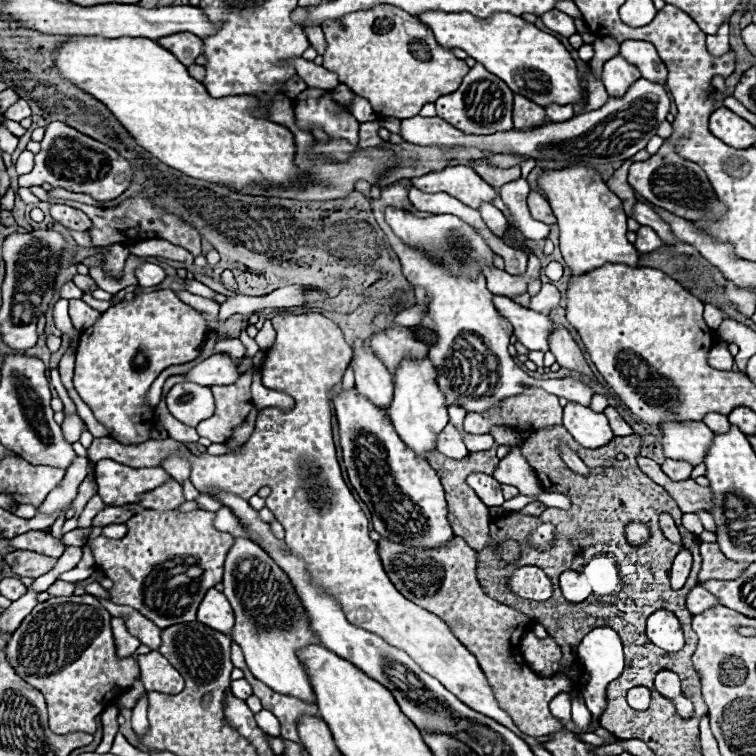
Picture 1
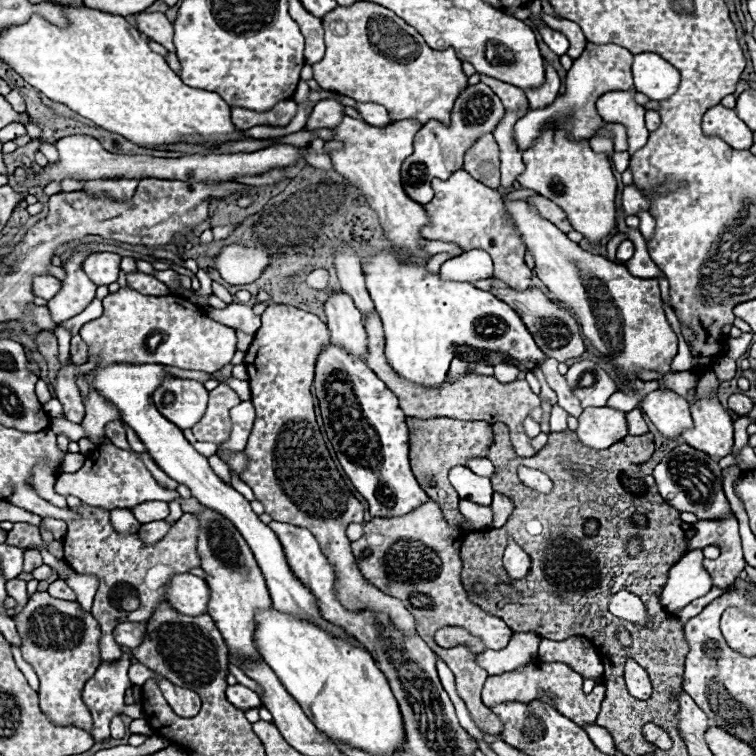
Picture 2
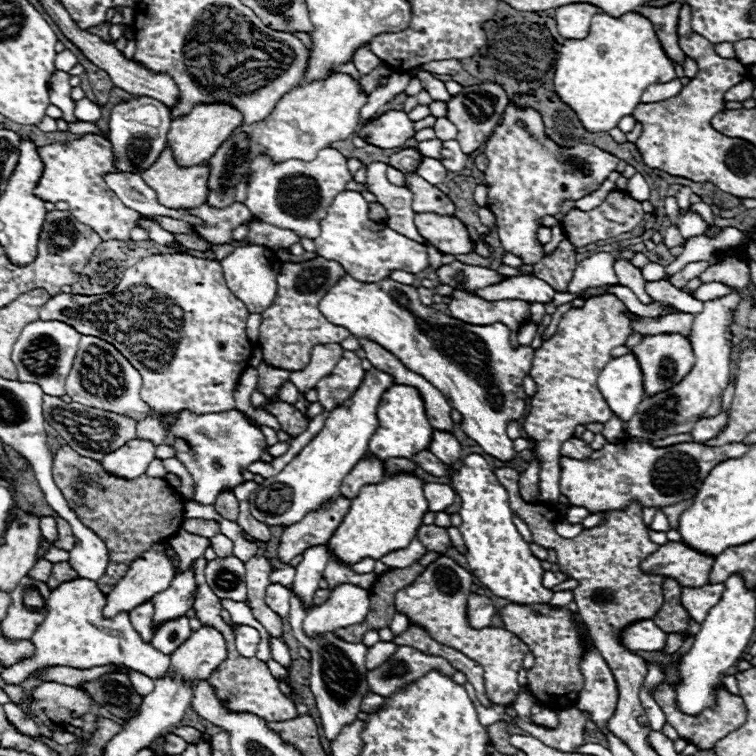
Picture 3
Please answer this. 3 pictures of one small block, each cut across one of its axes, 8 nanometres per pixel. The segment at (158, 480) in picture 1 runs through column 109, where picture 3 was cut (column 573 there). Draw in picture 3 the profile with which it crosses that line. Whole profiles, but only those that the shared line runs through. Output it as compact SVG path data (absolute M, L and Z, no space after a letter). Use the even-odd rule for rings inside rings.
M618 442L606 444L602 450L592 452L588 460L560 458L560 490L572 506L584 506L590 512L620 510L630 500L638 500L648 506L670 506L696 496L710 470L728 458L738 458L748 452L750 446L742 442L726 446L704 446L696 442L680 442L666 448L654 448L646 442Z

